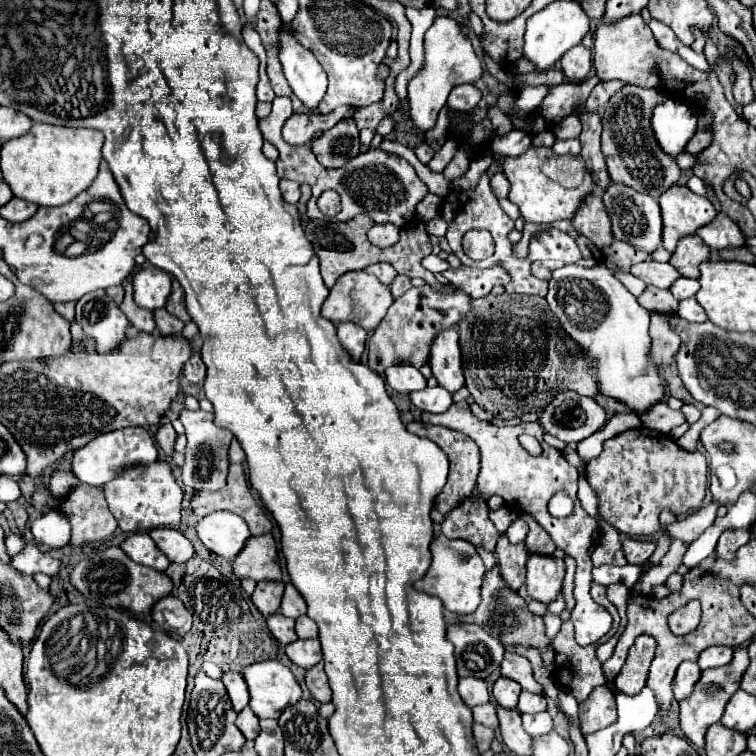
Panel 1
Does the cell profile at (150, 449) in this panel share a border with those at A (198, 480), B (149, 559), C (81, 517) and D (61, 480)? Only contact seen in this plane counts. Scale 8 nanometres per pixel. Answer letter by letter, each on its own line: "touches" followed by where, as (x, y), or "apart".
A: apart
B: apart
C: touches (91, 485)
D: touches (75, 476)

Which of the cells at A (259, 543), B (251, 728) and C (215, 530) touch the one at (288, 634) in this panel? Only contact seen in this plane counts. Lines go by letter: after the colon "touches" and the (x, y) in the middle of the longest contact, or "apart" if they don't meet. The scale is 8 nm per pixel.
A: apart
B: apart
C: apart

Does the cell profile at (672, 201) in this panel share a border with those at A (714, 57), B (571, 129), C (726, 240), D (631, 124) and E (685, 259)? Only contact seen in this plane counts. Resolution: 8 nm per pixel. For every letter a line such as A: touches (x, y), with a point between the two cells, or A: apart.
A: apart
B: apart
C: touches (707, 223)
D: touches (666, 190)
E: touches (681, 238)

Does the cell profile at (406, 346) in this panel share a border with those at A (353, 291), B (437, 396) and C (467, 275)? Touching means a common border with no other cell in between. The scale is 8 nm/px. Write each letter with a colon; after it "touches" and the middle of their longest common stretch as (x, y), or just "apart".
A: touches (384, 316)
B: apart
C: touches (461, 289)

